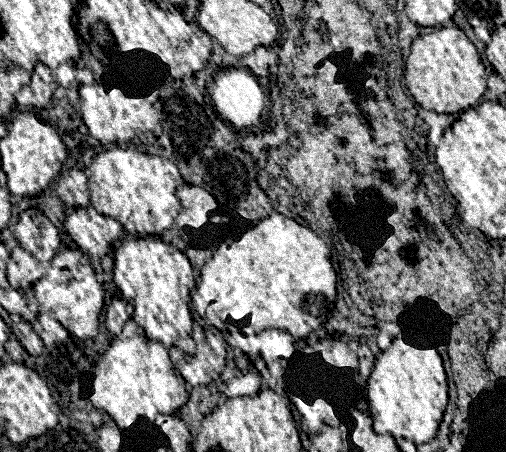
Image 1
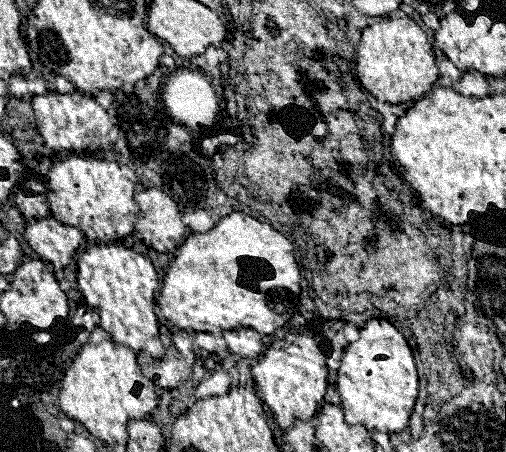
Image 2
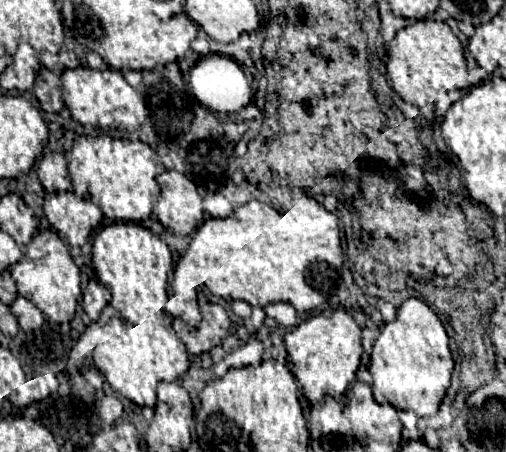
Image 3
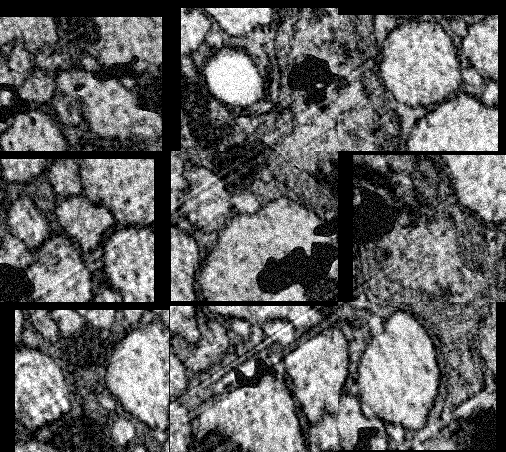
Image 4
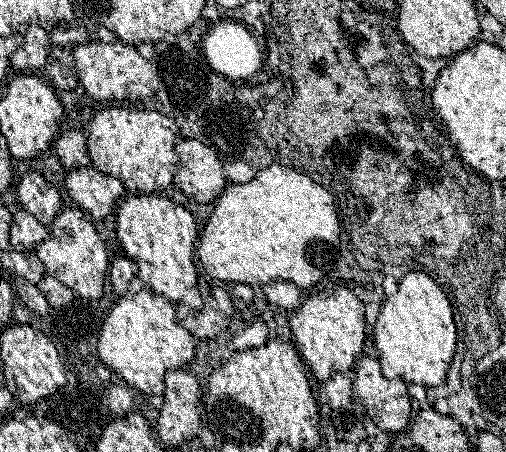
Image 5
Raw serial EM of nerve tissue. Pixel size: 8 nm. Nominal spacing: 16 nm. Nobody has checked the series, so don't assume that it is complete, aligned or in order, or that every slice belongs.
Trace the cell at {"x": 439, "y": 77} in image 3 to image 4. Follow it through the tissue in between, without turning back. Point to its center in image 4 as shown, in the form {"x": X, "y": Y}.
{"x": 420, "y": 66}

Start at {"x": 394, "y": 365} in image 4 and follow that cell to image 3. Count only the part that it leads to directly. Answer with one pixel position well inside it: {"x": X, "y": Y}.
{"x": 411, "y": 363}

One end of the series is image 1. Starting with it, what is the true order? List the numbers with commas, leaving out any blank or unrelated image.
1, 2, 5, 4, 3

